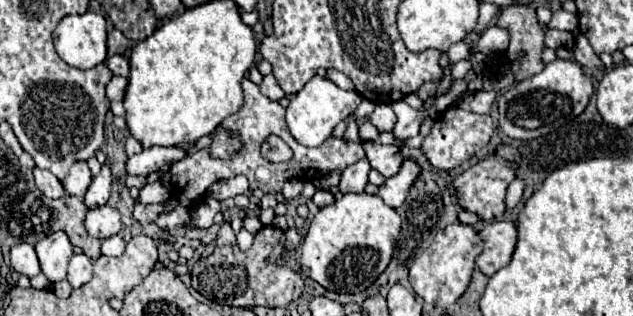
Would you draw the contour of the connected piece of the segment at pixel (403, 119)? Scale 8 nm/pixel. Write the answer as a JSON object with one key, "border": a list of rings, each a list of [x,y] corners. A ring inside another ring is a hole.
{"border":[[[398,100],[392,104],[396,116],[398,116],[398,122],[392,130],[392,134],[398,138],[398,140],[408,140],[408,138],[414,138],[418,136],[420,132],[420,124],[424,120],[424,108],[422,110],[414,110],[410,108],[404,100]]]}

